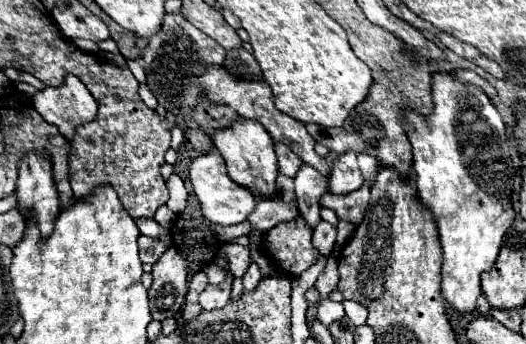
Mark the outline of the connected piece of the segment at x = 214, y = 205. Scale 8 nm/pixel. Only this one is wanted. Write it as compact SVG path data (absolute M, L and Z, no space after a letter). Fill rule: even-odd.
M212 149L206 155L200 155L192 161L190 165L190 181L194 185L194 193L202 205L202 213L208 221L218 223L218 225L236 225L246 221L246 217L254 211L256 207L256 197L252 191L248 191L246 187L234 183L228 173L226 173L226 165L224 159L220 157L220 153L216 149Z

